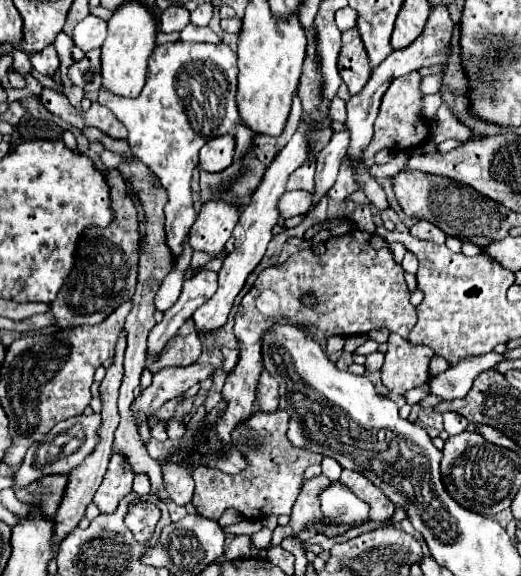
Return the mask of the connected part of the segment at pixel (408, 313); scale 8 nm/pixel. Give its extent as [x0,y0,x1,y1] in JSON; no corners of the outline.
[215,229,417,445]

